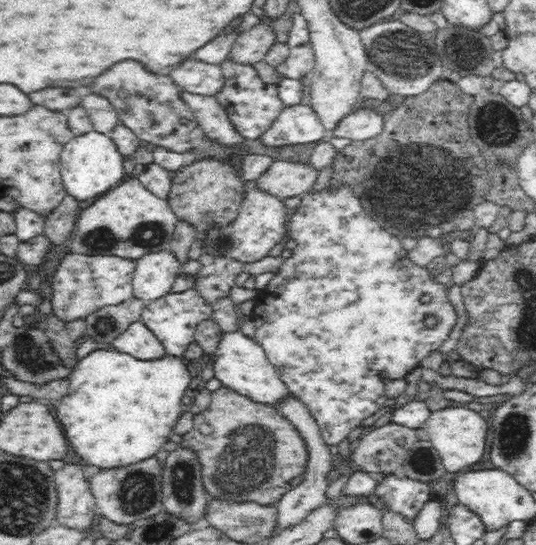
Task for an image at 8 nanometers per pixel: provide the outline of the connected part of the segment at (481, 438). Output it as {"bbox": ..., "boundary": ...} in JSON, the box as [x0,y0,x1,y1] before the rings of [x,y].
{"bbox":[425,406,488,472],"boundary":[[[465,406],[448,407],[431,413],[425,422],[428,441],[435,448],[446,472],[460,472],[482,460],[486,450],[488,422],[480,413]]]}

